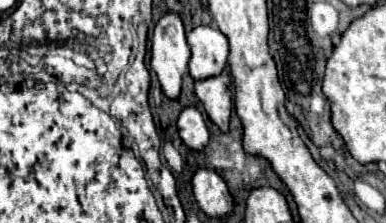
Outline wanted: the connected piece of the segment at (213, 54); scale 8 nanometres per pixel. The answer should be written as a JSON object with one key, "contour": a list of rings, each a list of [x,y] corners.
{"contour":[[[205,25],[195,27],[187,35],[187,43],[191,47],[189,73],[195,81],[209,79],[225,71],[229,43],[227,43],[227,37],[219,29],[211,29]]]}

